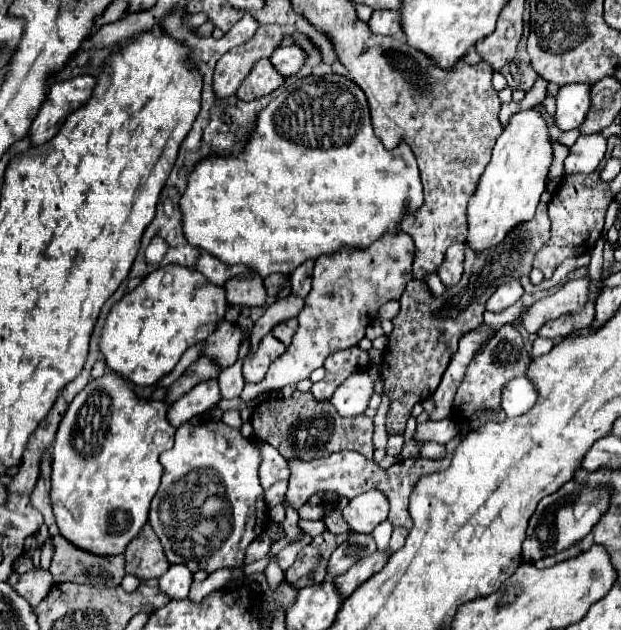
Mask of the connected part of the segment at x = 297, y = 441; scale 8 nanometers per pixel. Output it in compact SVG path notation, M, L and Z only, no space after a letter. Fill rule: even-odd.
M295 390L289 400L285 398L267 398L263 400L251 416L251 424L257 438L263 438L271 446L275 446L285 458L293 458L293 448L311 448L313 456L327 456L331 452L351 448L363 454L365 458L373 458L373 420L363 416L343 418L331 406L331 402L315 402L311 392Z

